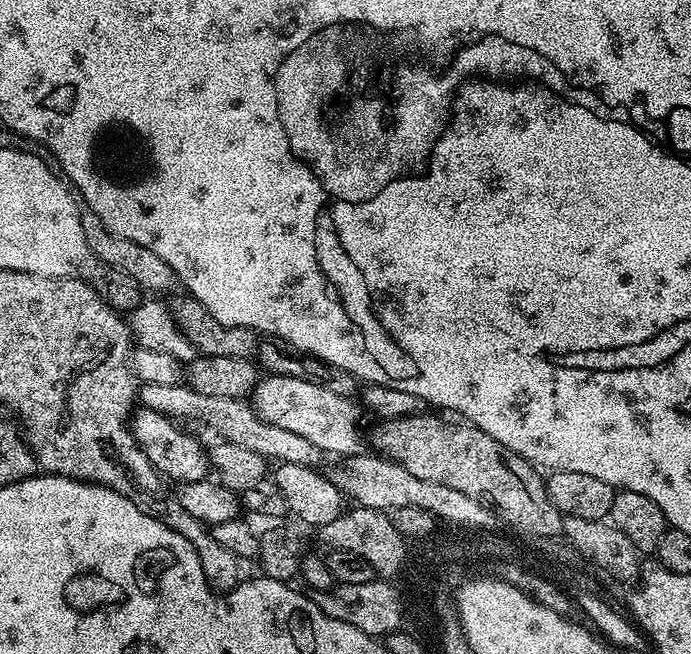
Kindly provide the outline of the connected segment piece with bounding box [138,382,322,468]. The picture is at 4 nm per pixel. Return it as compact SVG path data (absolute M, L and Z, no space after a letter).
M150 382L139 385L138 400L143 407L177 422L197 420L198 423L205 424L210 431L217 432L220 440L234 442L234 446L246 446L246 450L254 450L254 454L263 456L269 462L310 468L319 465L318 462L322 459L320 448L314 446L314 442L306 442L306 438L301 438L290 430L282 430L282 426L270 426L270 422L261 418L247 399L235 400L214 394L198 394L198 390L188 387L184 382L170 386Z

